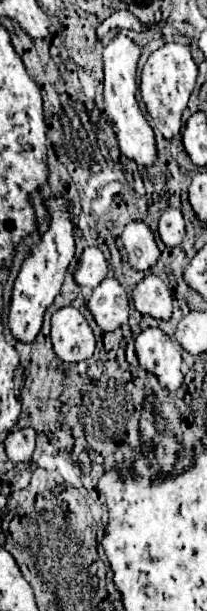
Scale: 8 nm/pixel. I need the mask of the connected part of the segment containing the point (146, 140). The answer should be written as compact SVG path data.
M116 35L104 49L104 109L108 119L112 121L114 133L118 137L120 153L140 167L148 167L156 161L156 139L154 131L148 125L146 117L142 115L138 101L136 101L136 65L140 57L140 47L130 41L126 35Z

